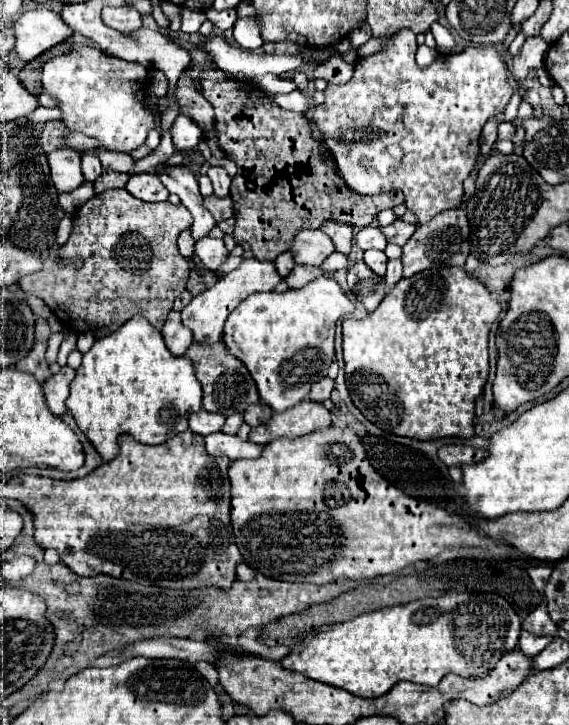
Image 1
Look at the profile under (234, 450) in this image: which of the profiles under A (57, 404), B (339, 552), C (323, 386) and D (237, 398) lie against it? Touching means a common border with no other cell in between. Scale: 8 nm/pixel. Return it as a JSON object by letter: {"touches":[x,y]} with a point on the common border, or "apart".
{"A":"apart","B":{"touches":[249,458]},"C":"apart","D":"apart"}

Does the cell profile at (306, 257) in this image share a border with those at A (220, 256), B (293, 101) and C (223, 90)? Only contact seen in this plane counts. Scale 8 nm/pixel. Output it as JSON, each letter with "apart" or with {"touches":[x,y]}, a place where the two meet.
{"A":"apart","B":"apart","C":{"touches":[299,232]}}

